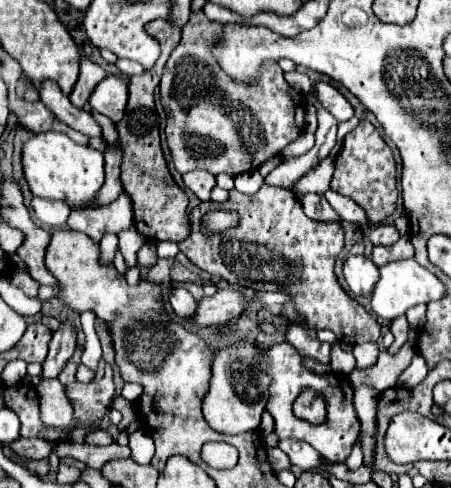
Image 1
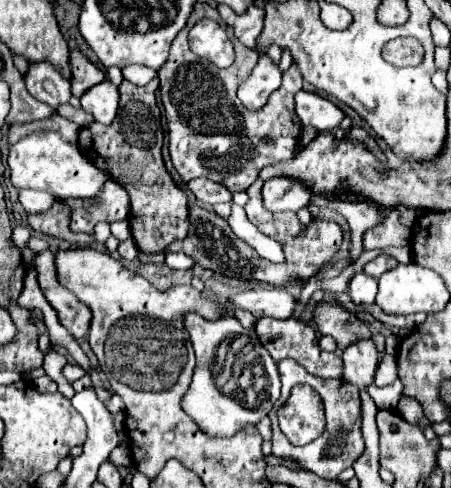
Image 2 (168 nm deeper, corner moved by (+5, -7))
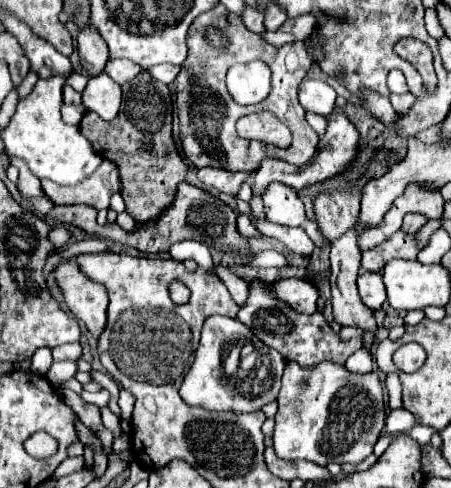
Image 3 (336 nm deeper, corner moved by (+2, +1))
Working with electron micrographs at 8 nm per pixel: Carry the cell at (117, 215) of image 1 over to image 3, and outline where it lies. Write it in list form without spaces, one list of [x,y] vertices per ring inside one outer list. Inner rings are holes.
[[[103,160],[101,166],[81,184],[59,186],[51,180],[41,180],[41,186],[53,204],[89,204],[97,210],[109,208],[111,194],[121,192],[119,172],[111,160]]]

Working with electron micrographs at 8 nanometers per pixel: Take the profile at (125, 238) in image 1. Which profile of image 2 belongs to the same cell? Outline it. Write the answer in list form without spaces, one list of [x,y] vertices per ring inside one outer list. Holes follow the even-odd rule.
[[[120,220],[120,222],[114,222],[112,224],[112,234],[120,240],[120,242],[124,242],[124,240],[128,240],[132,234],[130,234],[130,222],[128,220]]]

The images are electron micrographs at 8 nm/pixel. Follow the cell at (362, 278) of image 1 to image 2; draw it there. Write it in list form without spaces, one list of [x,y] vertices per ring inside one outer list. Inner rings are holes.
[[[358,272],[348,284],[348,294],[354,304],[370,306],[376,298],[376,280],[364,272]]]

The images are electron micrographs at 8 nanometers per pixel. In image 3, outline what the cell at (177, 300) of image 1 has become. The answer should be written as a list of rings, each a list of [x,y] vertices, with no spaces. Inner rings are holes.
[[[211,316],[201,332],[201,342],[199,348],[195,352],[195,360],[189,368],[189,372],[183,378],[181,384],[181,398],[185,400],[185,404],[189,406],[201,406],[207,410],[233,410],[233,412],[253,412],[253,410],[261,410],[267,402],[273,402],[279,394],[279,382],[285,367],[285,360],[281,358],[281,354],[277,352],[269,352],[271,356],[271,392],[263,392],[263,396],[239,396],[239,392],[235,392],[235,388],[231,388],[231,384],[227,384],[227,378],[224,376],[223,370],[223,348],[225,344],[235,344],[239,340],[251,340],[249,335],[254,335],[250,328],[244,324],[239,324],[237,318],[227,318],[227,316]]]

